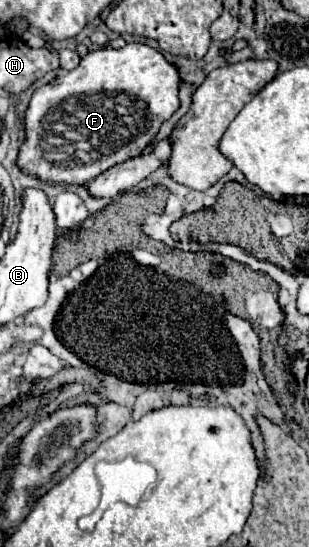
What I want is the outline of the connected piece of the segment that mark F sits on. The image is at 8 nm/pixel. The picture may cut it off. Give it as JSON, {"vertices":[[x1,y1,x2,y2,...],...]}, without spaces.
{"vertices":[[130,42,118,50,110,46,92,50,74,70,54,78,42,88,36,88,26,110,26,150,22,142,18,166,24,172,36,174,44,180,60,184,86,184,108,168,144,152,144,148,158,134,162,122,180,108,178,88,178,66,168,62,156,48,148,44]]}

